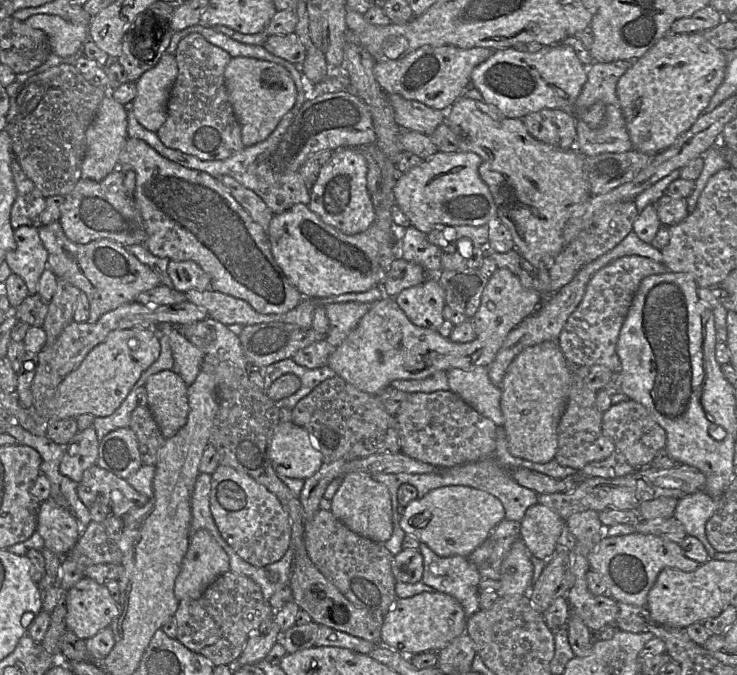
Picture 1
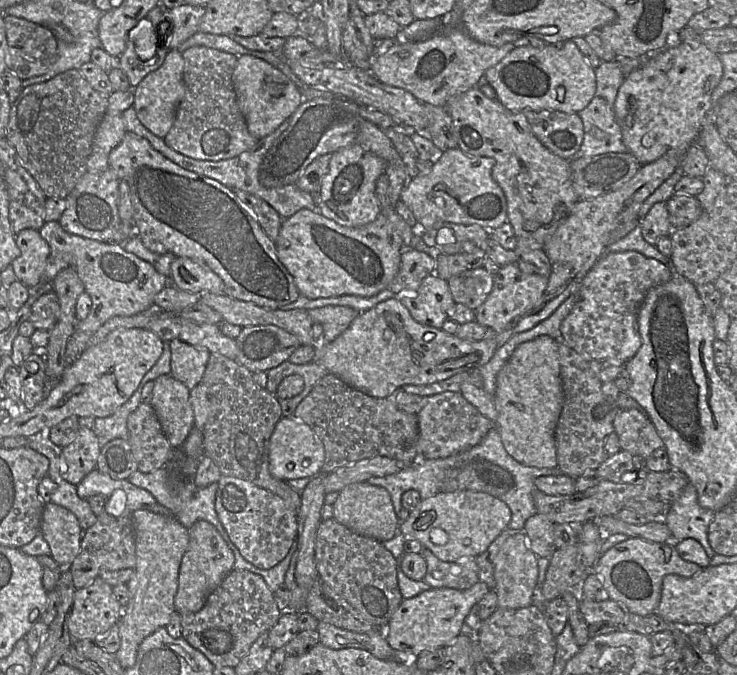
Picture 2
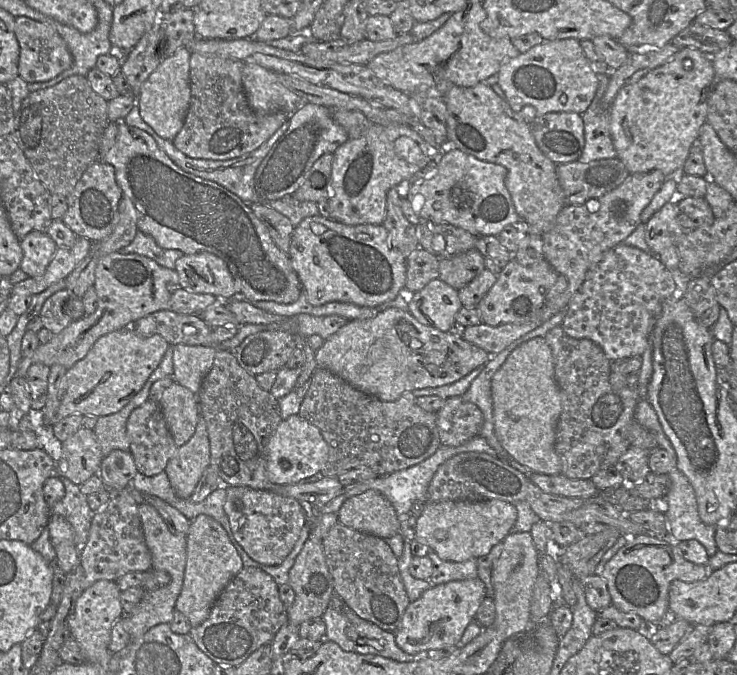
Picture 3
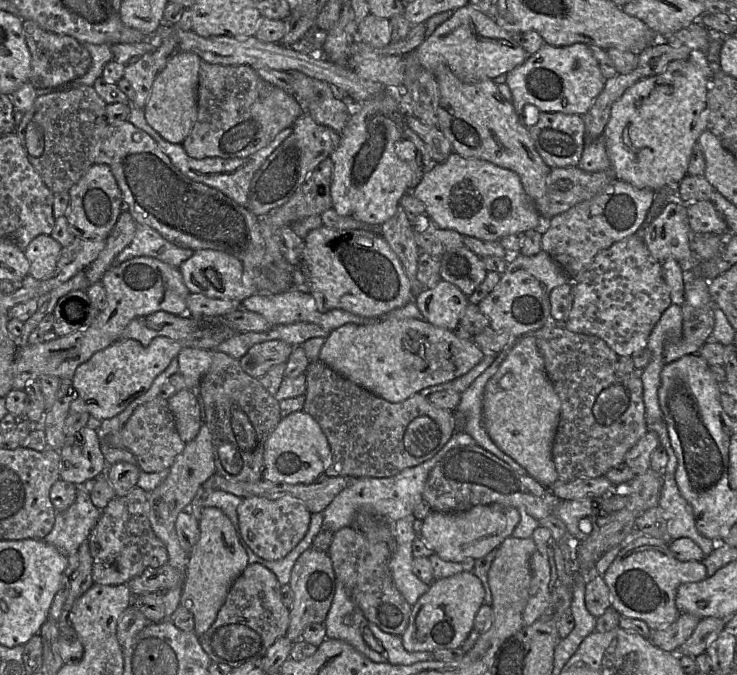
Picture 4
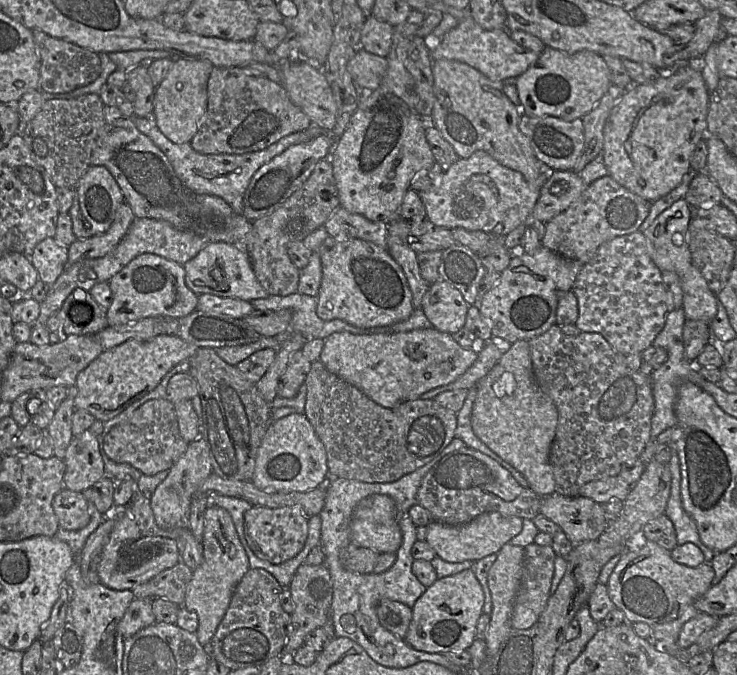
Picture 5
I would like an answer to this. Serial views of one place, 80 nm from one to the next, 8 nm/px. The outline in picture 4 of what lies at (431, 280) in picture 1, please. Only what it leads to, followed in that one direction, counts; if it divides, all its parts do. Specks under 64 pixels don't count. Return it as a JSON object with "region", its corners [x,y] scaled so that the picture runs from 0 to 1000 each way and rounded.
{"region":[[[600,413],[590,424],[575,428],[560,447],[574,474],[611,490],[624,479],[636,449],[621,425]]]}

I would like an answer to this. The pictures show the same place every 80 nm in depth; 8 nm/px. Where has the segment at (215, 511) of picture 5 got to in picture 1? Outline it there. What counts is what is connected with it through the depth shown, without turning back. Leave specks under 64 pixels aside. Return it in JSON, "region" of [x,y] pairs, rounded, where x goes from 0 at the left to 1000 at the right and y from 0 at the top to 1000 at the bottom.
{"region":[[[278,784],[258,794],[255,815],[237,859],[242,890],[267,887],[299,852],[312,843],[311,824]]]}

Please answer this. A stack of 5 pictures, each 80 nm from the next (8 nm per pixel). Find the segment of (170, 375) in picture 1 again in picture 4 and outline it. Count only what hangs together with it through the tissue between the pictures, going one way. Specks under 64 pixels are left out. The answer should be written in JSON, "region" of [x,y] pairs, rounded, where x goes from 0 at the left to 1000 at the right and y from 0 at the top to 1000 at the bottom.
{"region":[[[250,576],[227,593],[240,640],[250,656],[261,653],[271,637],[271,610],[266,584]]]}

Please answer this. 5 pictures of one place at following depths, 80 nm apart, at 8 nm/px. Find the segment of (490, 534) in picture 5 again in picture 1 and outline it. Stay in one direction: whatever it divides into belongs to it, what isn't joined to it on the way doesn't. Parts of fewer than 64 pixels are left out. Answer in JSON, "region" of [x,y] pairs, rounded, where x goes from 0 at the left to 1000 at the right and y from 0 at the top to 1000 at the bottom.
{"region":[[[636,720],[597,721],[566,738],[548,751],[543,781],[577,804],[598,825],[635,825],[664,797],[670,782],[685,769],[680,742],[665,730]]]}

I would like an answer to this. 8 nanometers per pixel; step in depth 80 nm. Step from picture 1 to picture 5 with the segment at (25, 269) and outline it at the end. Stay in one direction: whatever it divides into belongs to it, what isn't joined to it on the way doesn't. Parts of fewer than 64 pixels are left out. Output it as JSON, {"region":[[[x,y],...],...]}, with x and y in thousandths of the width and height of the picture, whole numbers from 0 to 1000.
{"region":[[[62,353],[47,364],[39,384],[50,400],[53,413],[69,424],[90,399],[92,367],[73,353]]]}

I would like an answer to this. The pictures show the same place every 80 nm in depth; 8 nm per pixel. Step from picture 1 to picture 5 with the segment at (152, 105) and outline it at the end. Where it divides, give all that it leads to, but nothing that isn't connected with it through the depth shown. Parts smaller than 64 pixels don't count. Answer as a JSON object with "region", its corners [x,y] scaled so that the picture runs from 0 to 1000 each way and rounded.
{"region":[[[240,84],[210,130],[208,170],[217,194],[235,212],[255,212],[266,199],[281,163],[281,124],[289,99],[282,89]]]}

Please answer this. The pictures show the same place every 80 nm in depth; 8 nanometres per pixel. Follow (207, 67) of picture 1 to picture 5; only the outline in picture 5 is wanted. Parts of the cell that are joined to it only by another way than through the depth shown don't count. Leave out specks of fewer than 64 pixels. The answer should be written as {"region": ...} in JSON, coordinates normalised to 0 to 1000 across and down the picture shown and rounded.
{"region":[[[289,99],[281,124],[281,163],[270,190],[259,206],[261,219],[273,228],[332,228],[357,222],[399,196],[421,188],[419,173],[391,144],[381,123],[332,108],[324,99]]]}

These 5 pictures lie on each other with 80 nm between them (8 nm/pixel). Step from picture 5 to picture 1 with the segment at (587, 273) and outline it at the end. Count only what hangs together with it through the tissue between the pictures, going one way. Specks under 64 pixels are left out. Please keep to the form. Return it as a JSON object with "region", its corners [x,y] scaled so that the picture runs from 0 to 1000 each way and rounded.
{"region":[[[866,378],[841,381],[811,400],[799,415],[790,446],[769,473],[756,504],[771,538],[776,542],[818,541],[837,551],[841,544],[836,521],[840,493],[867,422],[875,410],[904,401],[898,388]]]}

